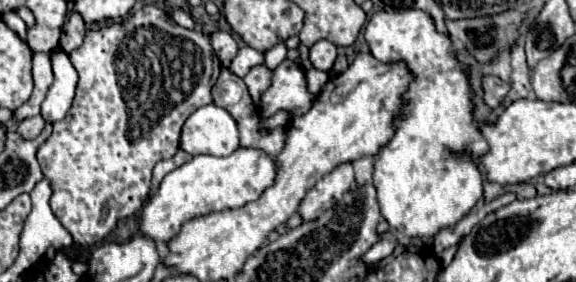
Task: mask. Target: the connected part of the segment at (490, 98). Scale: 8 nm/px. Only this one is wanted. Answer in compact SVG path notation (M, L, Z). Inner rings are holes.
M486 76L482 86L484 86L484 100L492 108L498 108L510 90L510 84L500 80L498 76Z

